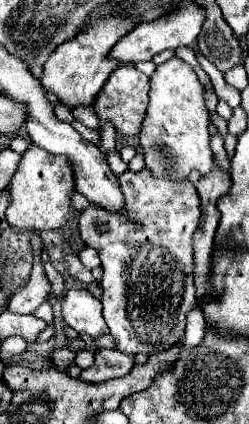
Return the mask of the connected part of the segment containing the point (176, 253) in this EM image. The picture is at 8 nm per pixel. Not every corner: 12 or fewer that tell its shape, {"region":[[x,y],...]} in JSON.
{"region":[[147,168],[119,184],[129,212],[91,204],[117,348],[151,356],[197,306],[191,182]]}

